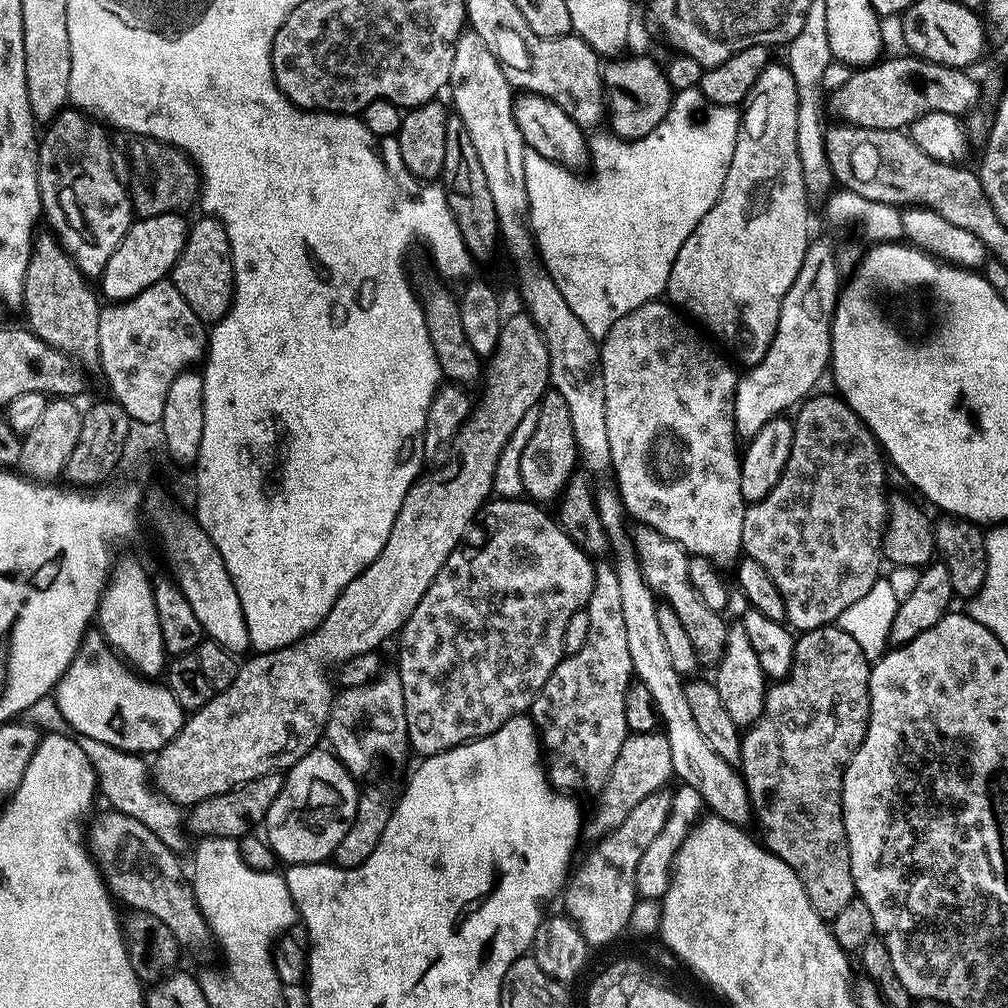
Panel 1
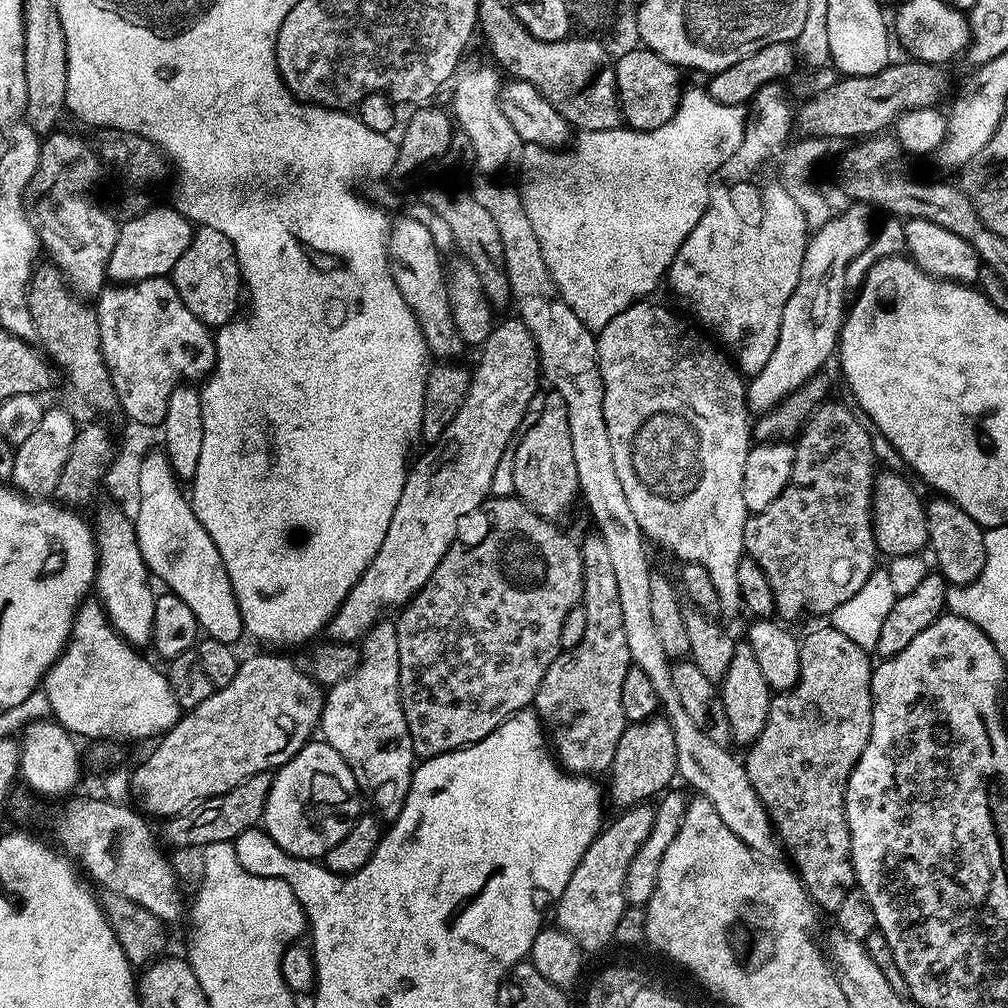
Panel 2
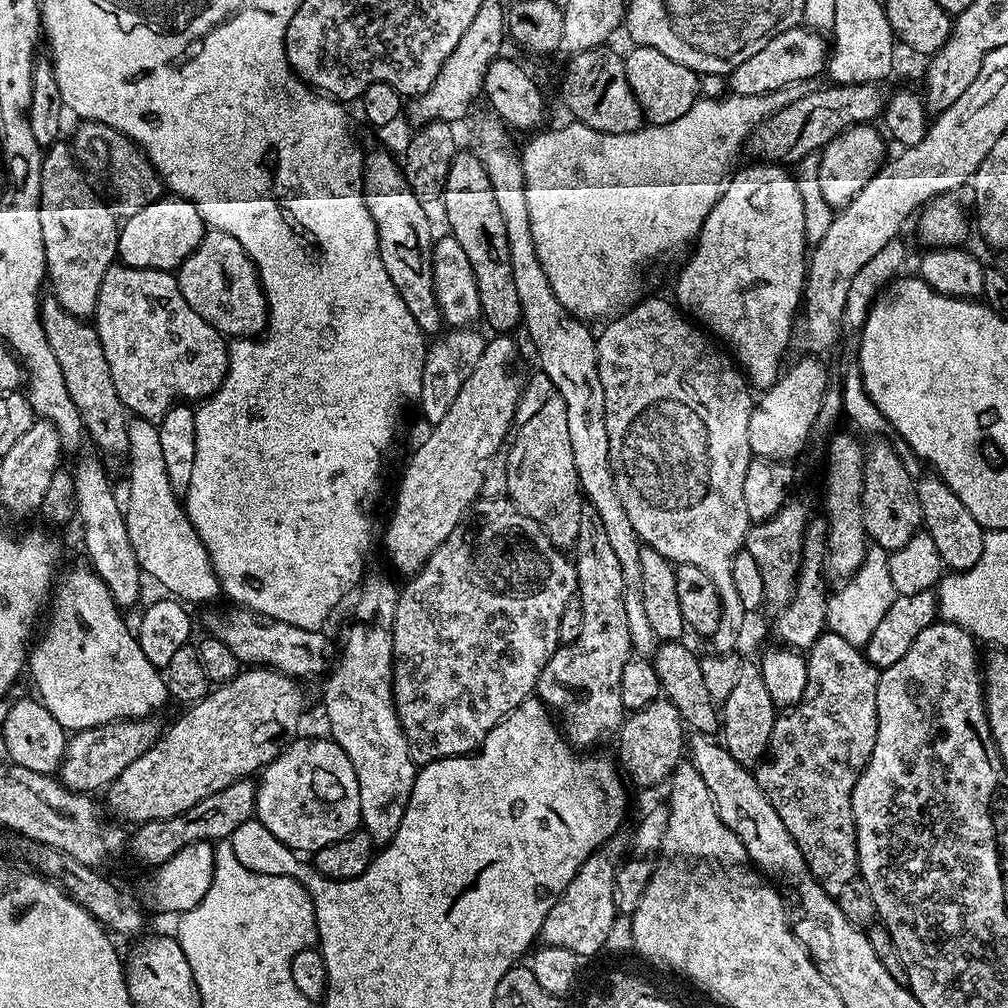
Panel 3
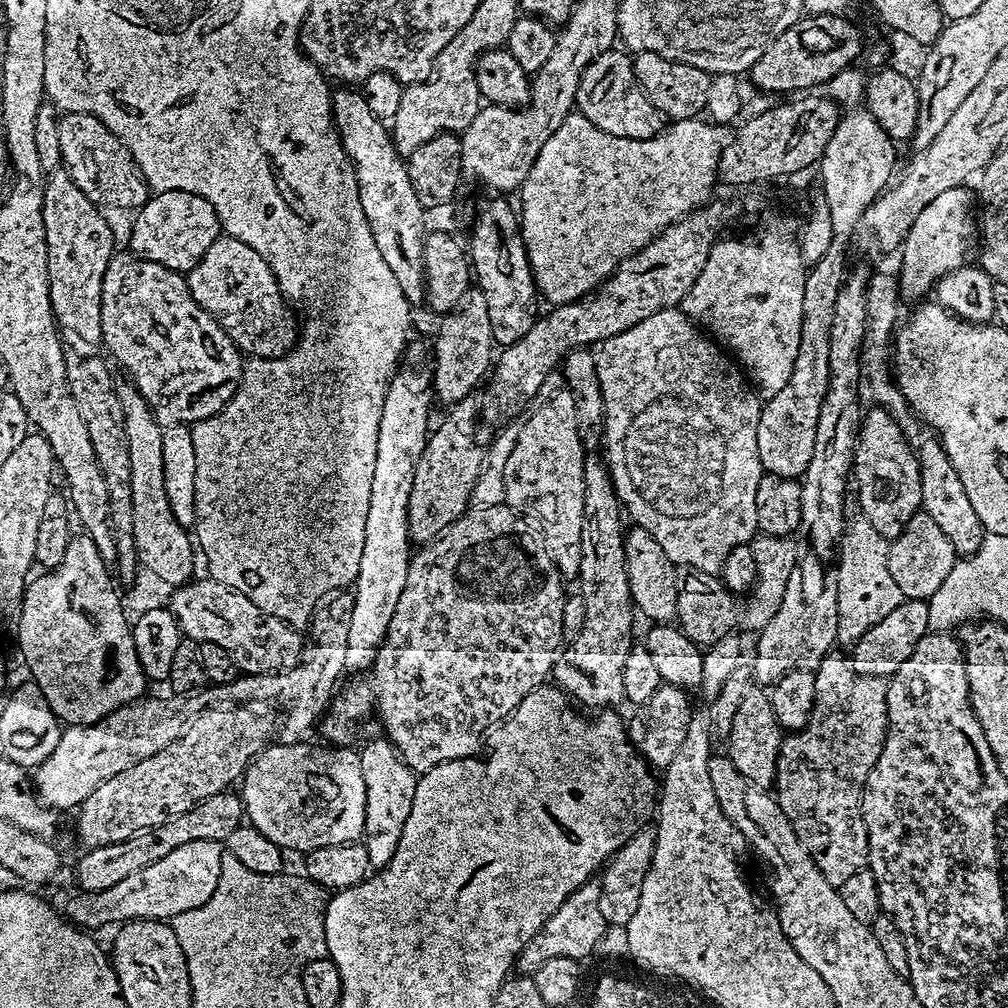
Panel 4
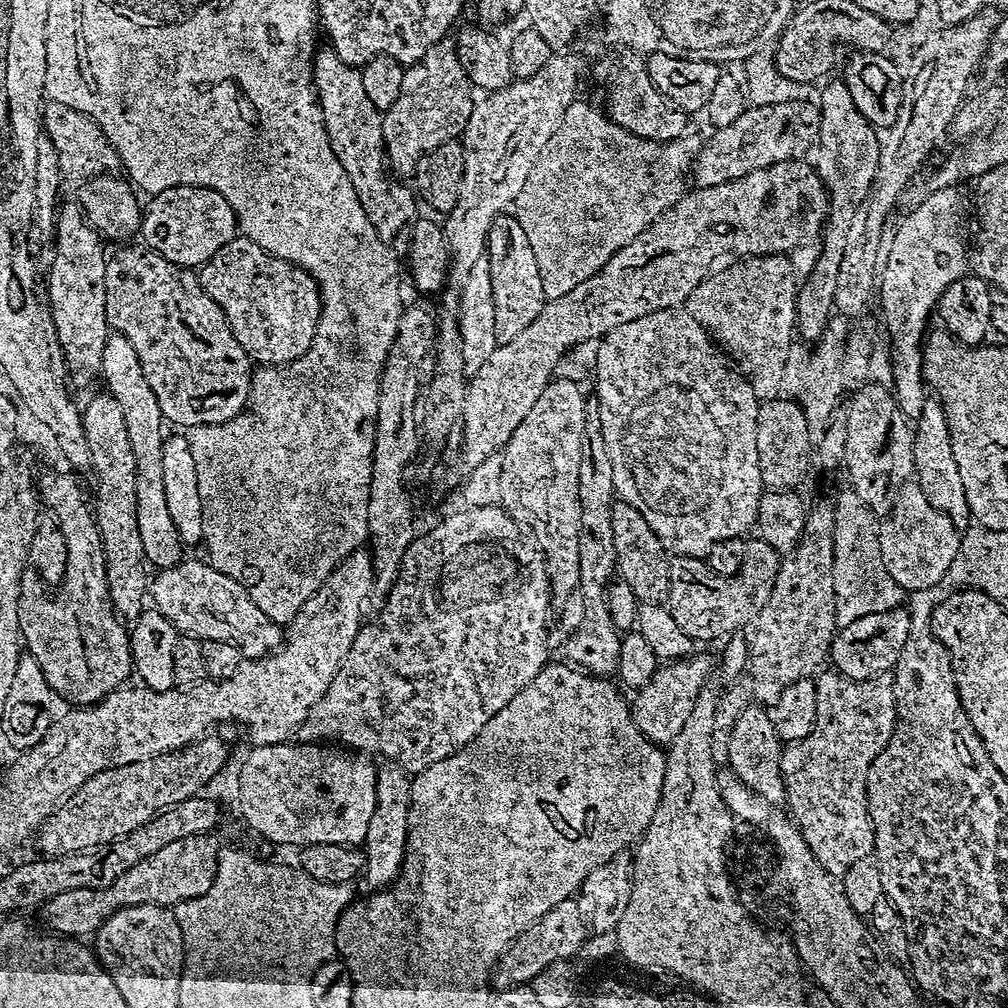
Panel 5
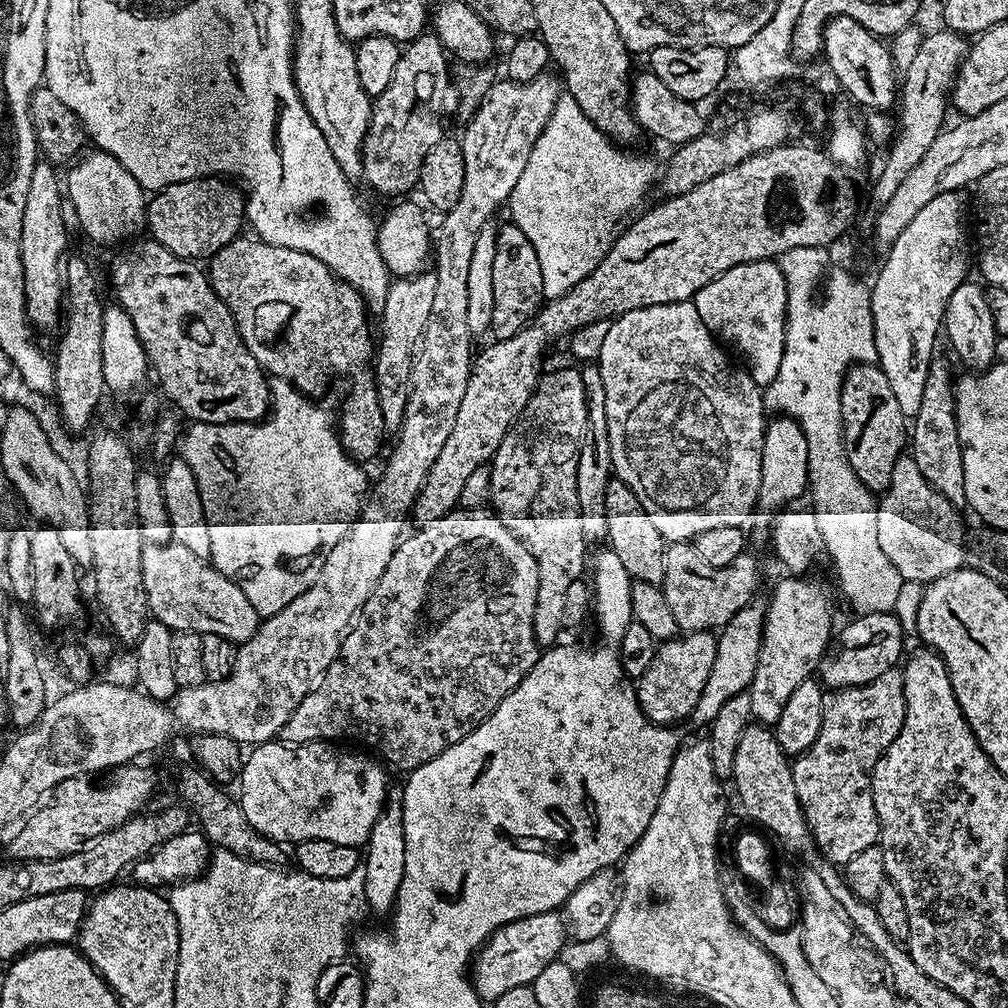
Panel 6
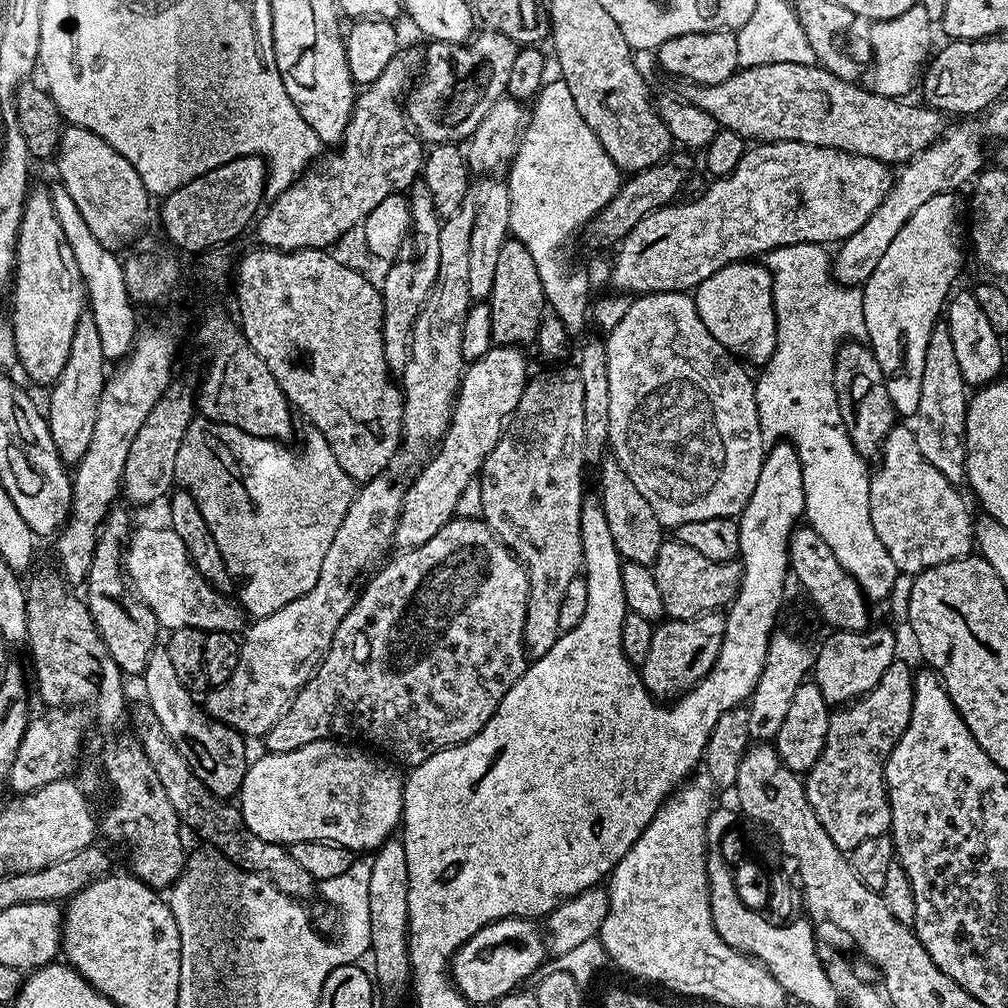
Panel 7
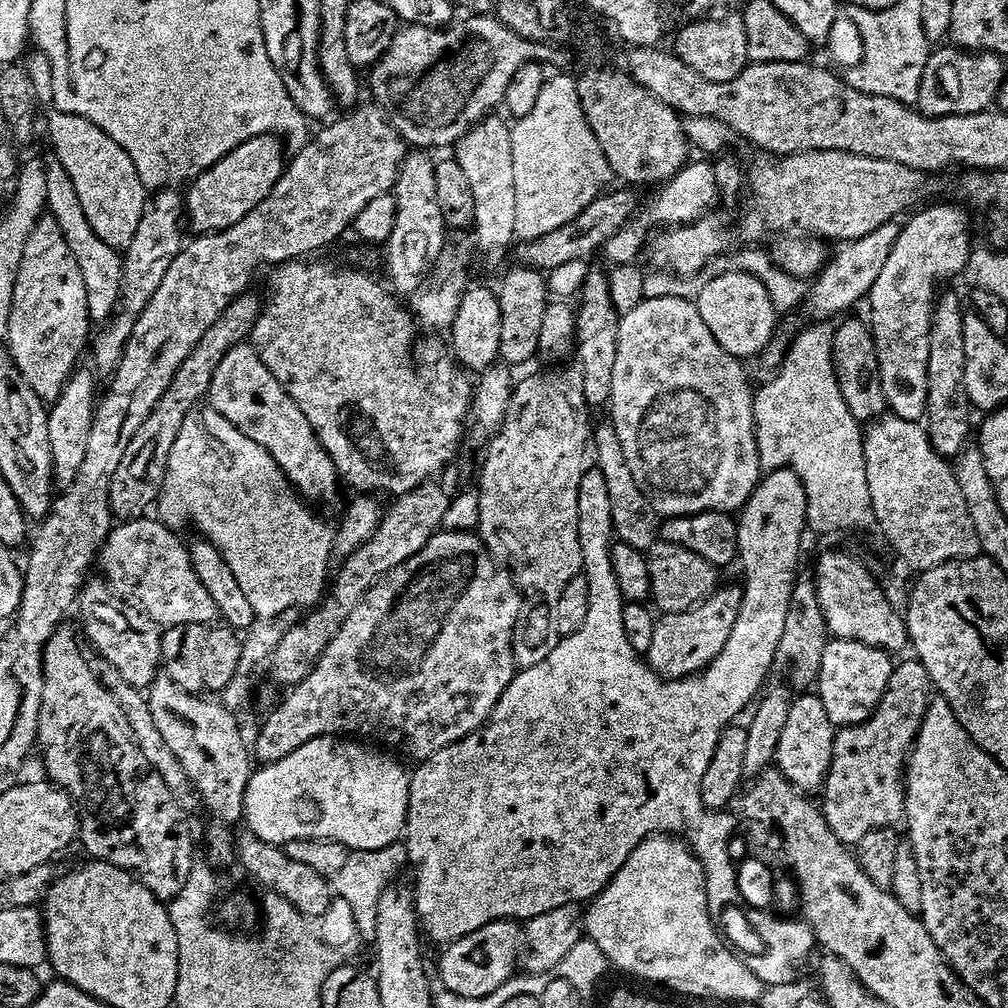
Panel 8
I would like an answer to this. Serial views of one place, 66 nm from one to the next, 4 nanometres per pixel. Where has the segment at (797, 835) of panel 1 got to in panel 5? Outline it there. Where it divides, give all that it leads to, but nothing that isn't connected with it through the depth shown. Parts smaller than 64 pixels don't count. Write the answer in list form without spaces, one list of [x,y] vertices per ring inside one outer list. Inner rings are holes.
[[[824,670],[815,681],[818,714],[814,718],[814,730],[781,751],[780,769],[787,815],[802,834],[806,846],[810,846],[814,858],[818,858],[831,876],[840,878],[854,862],[869,859],[874,852],[874,826],[868,809],[868,771],[874,758],[886,750],[896,729],[896,695],[893,677],[888,674],[875,680],[851,680],[838,671]]]

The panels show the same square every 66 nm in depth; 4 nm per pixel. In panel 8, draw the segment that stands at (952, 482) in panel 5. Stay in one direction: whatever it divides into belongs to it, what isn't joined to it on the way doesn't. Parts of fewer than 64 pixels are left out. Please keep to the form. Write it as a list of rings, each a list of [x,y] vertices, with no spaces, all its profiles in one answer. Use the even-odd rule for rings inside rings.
[[[944,292],[935,297],[932,317],[928,322],[928,357],[926,358],[926,402],[923,419],[934,450],[939,456],[952,458],[961,451],[968,436],[968,408],[970,404],[964,396],[964,363],[966,354],[962,346],[963,313],[960,300],[952,292]]]

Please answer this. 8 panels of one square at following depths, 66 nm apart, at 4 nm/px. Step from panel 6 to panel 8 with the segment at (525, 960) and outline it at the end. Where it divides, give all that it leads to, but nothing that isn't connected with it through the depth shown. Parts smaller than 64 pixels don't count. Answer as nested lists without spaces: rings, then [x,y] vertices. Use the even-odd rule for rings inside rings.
[[[512,918],[492,920],[486,926],[443,945],[439,951],[440,961],[435,971],[446,990],[462,998],[482,998],[513,976],[522,952],[522,928]]]

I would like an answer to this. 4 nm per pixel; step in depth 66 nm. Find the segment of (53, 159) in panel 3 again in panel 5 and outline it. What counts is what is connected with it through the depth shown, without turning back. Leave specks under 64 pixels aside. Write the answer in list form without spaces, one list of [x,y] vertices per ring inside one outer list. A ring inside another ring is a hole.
[[[76,202],[71,204],[61,203],[59,205],[56,214],[56,231],[54,233],[54,241],[56,240],[56,249],[52,252],[52,265],[48,268],[48,296],[46,292],[46,303],[48,306],[48,313],[52,315],[52,321],[56,327],[56,333],[58,334],[58,342],[62,348],[62,354],[64,355],[64,366],[66,369],[66,376],[73,385],[75,383],[78,387],[84,388],[92,379],[97,379],[100,376],[100,367],[102,366],[102,350],[106,350],[106,342],[110,335],[110,329],[108,327],[108,319],[106,318],[106,266],[108,265],[108,256],[106,251],[104,252],[105,241],[101,235],[95,231],[89,224],[87,218],[84,216],[84,211],[80,205]]]

